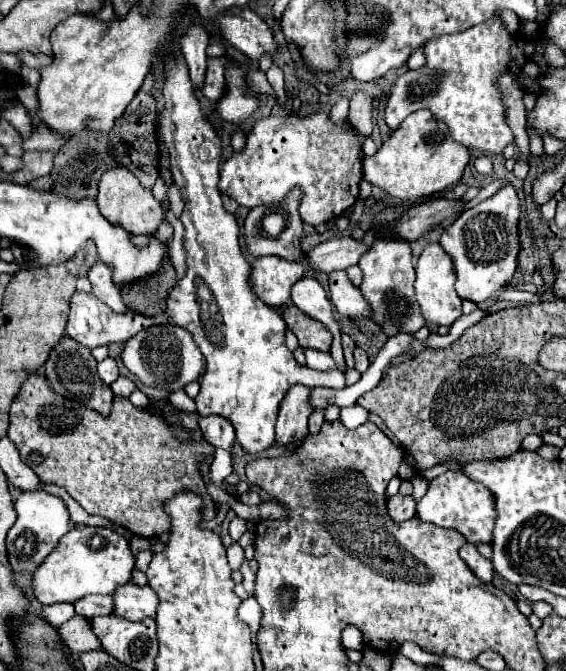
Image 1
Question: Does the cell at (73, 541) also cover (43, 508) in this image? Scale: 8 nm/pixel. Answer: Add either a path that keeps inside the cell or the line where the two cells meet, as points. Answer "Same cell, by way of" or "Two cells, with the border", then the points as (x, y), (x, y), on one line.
Two cells, with the border (33, 577), (33, 573), (52, 553), (52, 550), (56, 548), (58, 542), (69, 532), (72, 526)

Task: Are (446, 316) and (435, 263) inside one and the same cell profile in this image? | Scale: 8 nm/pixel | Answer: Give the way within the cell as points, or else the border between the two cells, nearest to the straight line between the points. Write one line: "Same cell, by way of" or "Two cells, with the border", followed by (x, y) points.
Same cell, by way of (442, 289)

